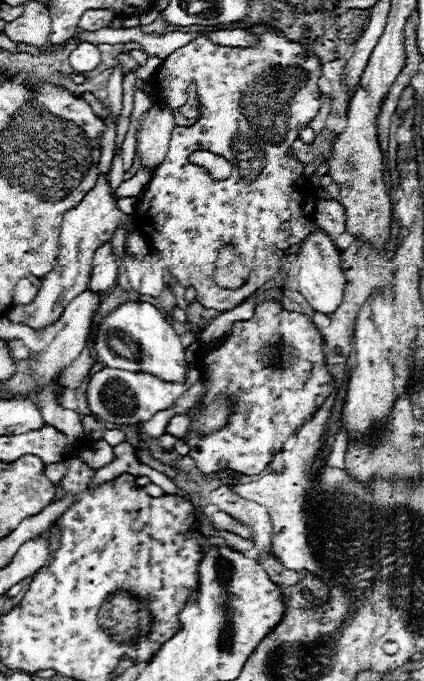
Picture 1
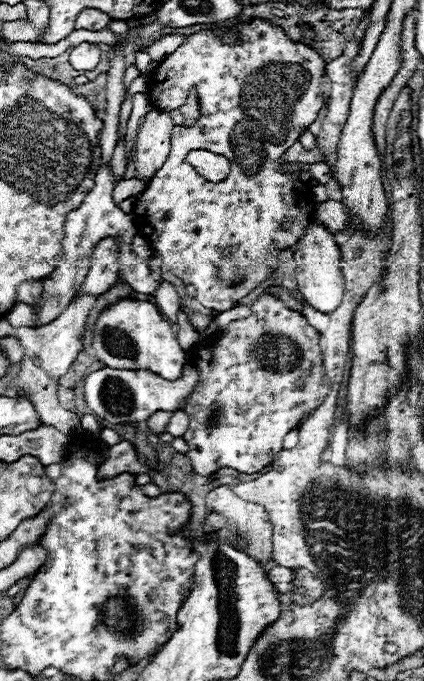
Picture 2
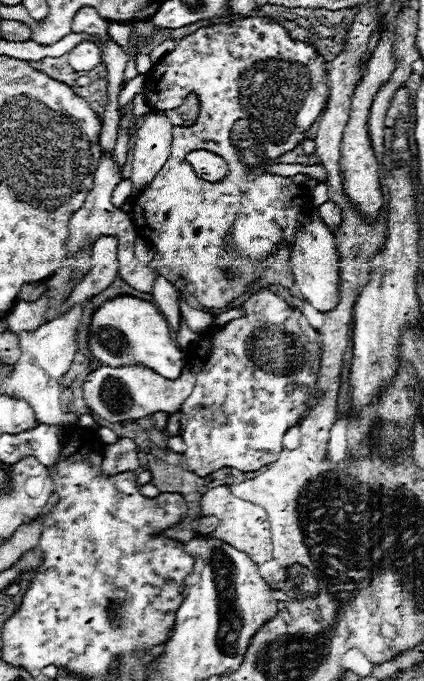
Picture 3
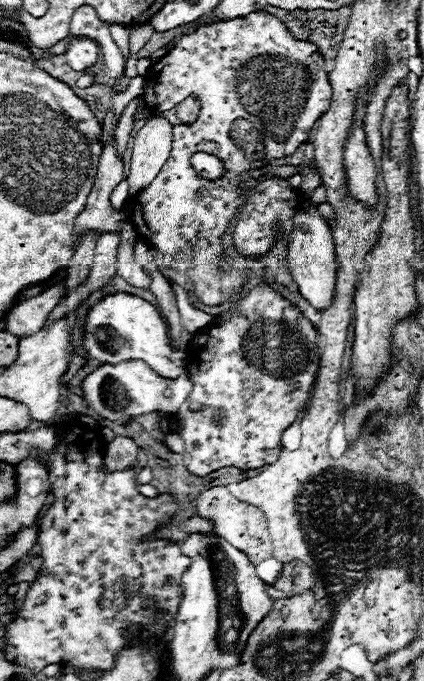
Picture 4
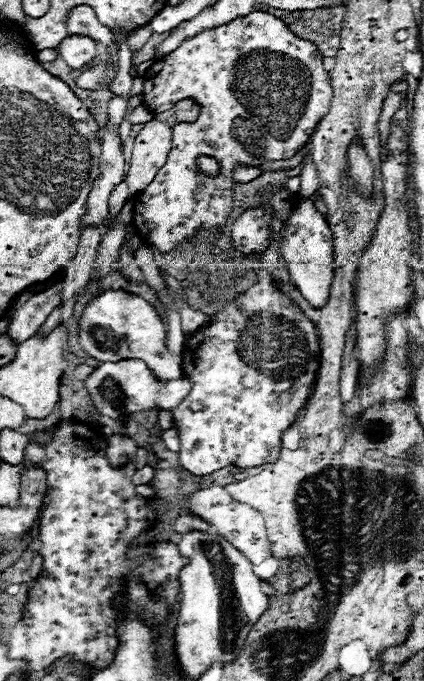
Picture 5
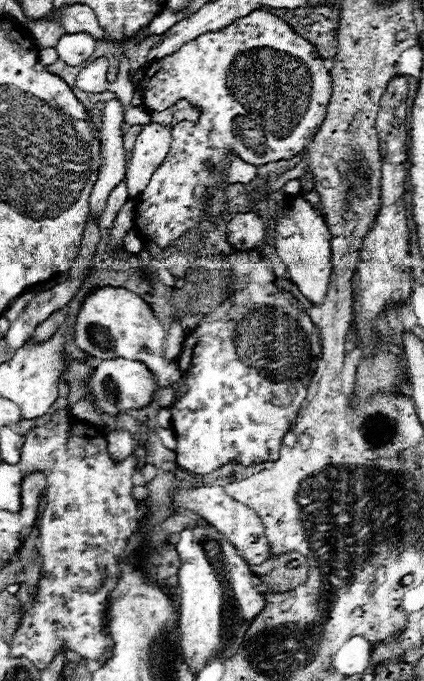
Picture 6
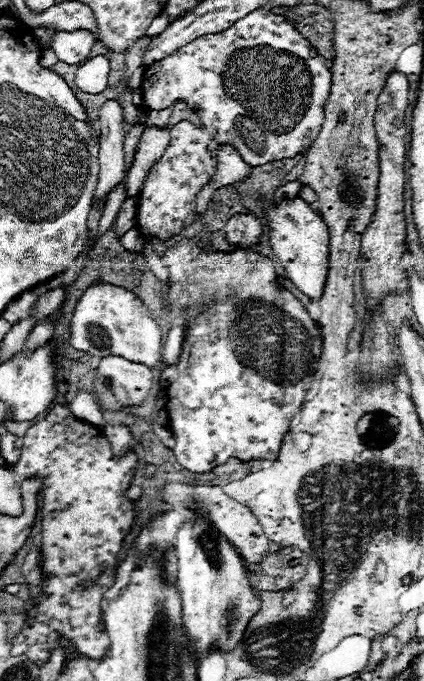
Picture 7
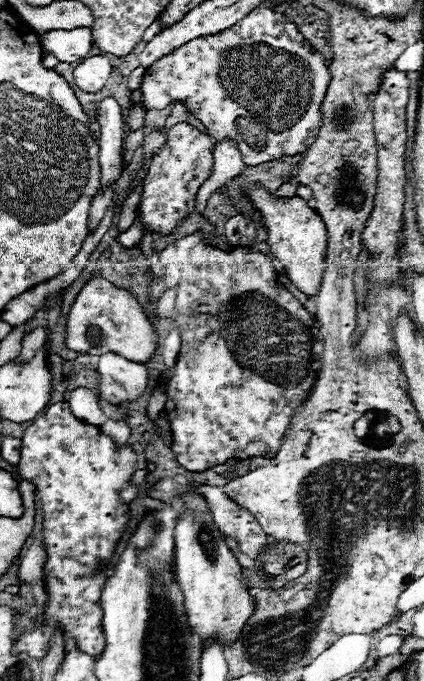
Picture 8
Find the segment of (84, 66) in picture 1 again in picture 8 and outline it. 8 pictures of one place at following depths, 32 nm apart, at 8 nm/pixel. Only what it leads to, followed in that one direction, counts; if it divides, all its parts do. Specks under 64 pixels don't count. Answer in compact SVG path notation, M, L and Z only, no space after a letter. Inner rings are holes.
M74 28L74 30L52 30L42 38L44 52L52 52L60 62L82 62L92 48L92 32L90 28Z

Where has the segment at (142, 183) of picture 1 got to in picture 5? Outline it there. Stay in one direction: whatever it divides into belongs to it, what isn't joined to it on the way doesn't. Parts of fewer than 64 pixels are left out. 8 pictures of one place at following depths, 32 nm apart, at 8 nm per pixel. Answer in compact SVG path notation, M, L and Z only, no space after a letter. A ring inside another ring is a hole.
M118 184L112 194L110 194L110 200L108 200L108 206L110 206L110 214L118 214L122 210L122 206L126 204L126 200L130 198L130 192L128 192L128 184Z

